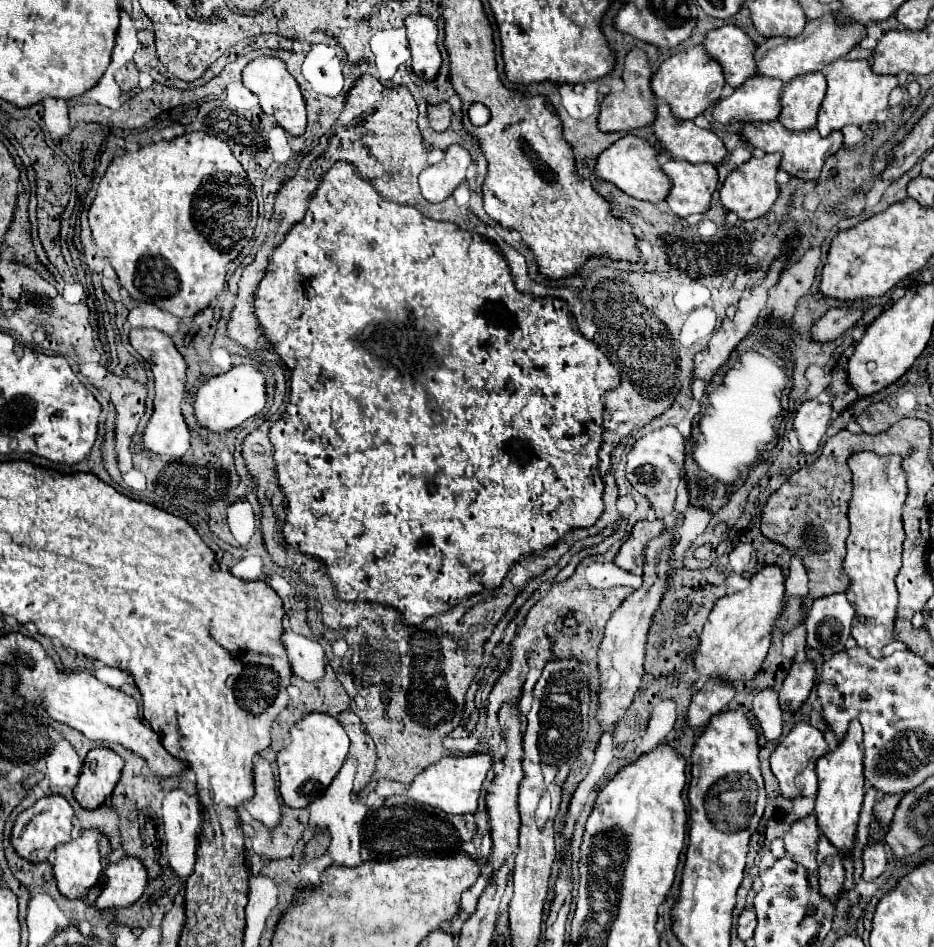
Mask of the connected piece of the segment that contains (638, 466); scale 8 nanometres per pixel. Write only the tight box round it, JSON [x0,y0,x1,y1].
[626,426,684,518]

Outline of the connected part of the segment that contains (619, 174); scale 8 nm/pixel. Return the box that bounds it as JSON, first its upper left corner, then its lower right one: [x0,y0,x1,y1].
[596,134,672,202]

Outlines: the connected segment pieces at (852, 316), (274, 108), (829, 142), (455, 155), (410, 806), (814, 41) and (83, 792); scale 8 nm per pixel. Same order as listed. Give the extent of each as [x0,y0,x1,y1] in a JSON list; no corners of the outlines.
[[812,308,862,342],[242,56,308,136],[742,122,842,180],[418,144,472,202],[362,794,476,860],[756,14,866,82],[74,750,124,810]]

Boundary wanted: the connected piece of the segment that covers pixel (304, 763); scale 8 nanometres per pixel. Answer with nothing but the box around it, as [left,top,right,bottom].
[278,714,348,808]

